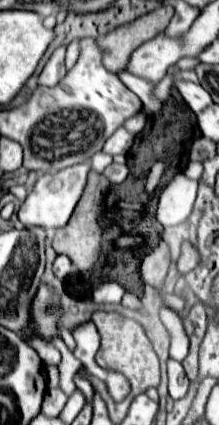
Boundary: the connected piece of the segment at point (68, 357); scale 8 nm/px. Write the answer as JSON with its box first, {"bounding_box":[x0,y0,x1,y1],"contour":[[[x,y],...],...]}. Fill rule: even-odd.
{"bounding_box":[52,336,80,394],"contour":[[[60,336],[52,338],[52,344],[54,344],[54,346],[60,350],[60,354],[62,354],[62,360],[60,360],[60,364],[58,364],[60,390],[62,390],[64,394],[74,394],[74,392],[78,390],[76,384],[74,384],[74,374],[76,374],[76,370],[80,368],[80,360],[74,358],[74,354],[68,350],[68,346],[64,344],[64,340],[62,340]]]}

